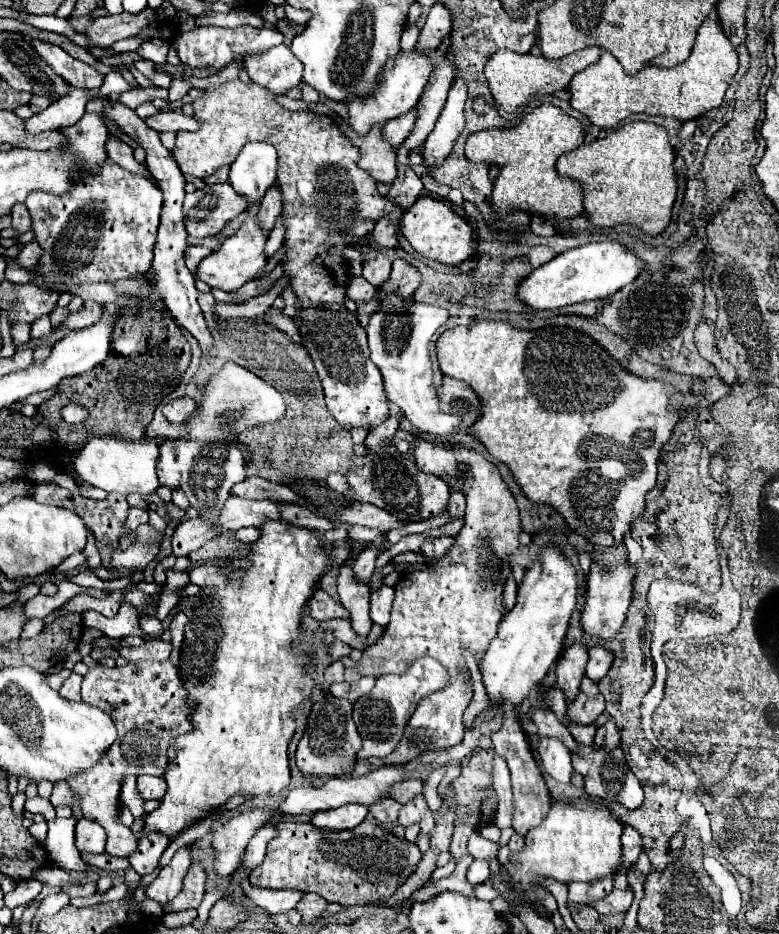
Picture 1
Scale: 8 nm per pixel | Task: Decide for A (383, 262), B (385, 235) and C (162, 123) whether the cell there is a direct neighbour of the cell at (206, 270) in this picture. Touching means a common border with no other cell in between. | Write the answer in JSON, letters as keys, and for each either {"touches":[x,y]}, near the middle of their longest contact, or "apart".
{"A":"apart","B":"apart","C":"apart"}

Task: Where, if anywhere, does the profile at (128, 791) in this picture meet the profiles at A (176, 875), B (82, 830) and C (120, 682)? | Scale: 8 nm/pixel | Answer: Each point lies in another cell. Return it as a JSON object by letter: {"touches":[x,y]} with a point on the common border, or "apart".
{"A":"apart","B":"apart","C":{"touches":[121,786]}}

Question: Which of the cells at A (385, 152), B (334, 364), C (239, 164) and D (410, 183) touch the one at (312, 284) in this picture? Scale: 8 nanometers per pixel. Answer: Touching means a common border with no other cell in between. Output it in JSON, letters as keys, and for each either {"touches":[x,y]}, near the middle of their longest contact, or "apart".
{"A":{"touches":[358,155]},"B":{"touches":[319,306]},"C":{"touches":[267,143]},"D":{"touches":[391,200]}}

